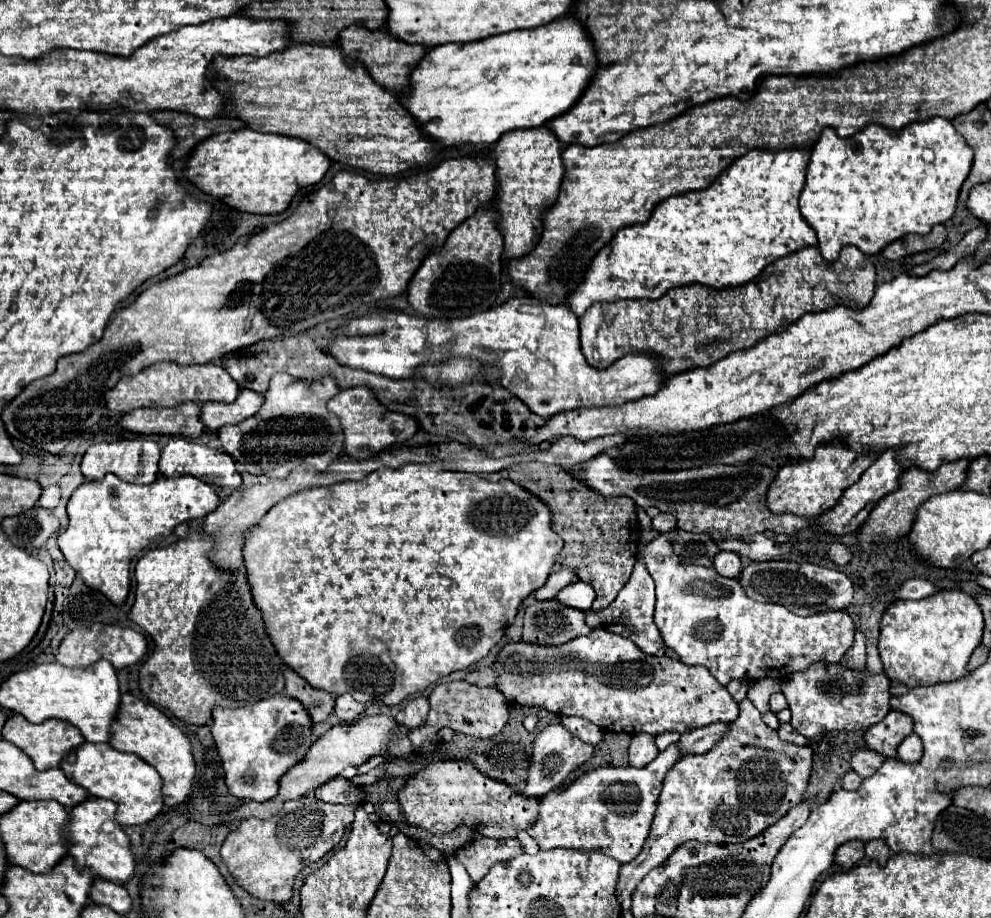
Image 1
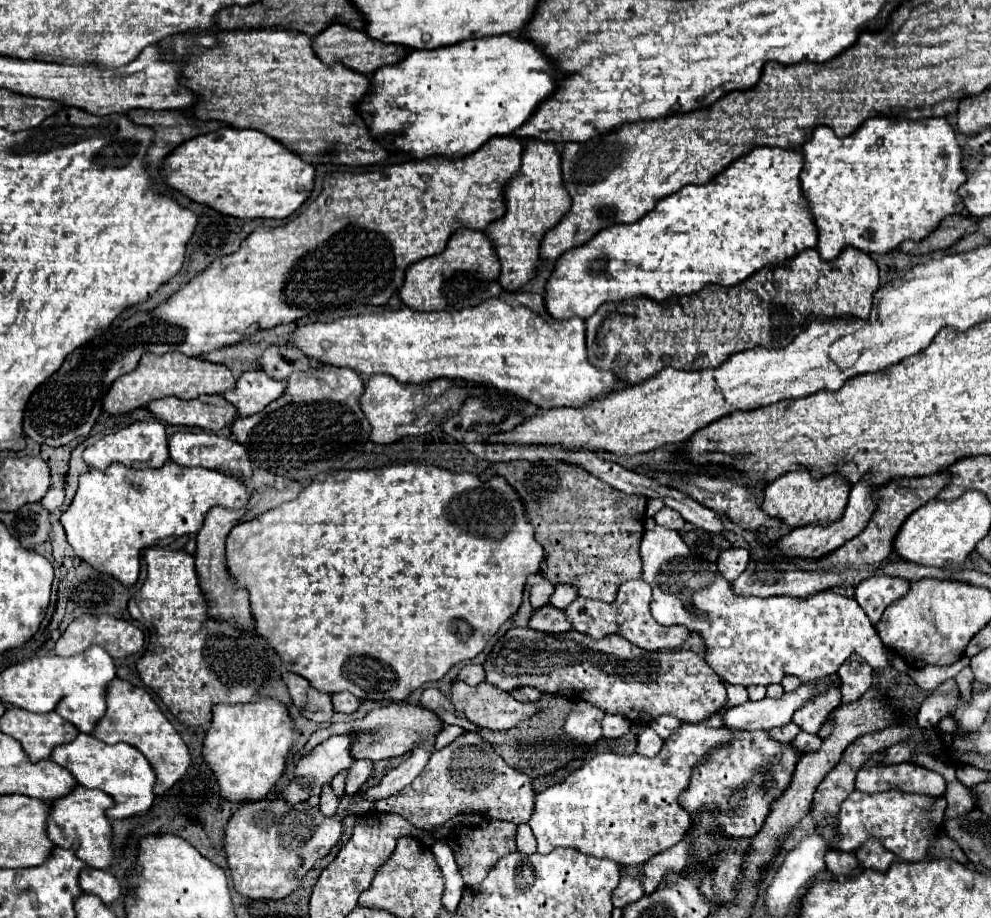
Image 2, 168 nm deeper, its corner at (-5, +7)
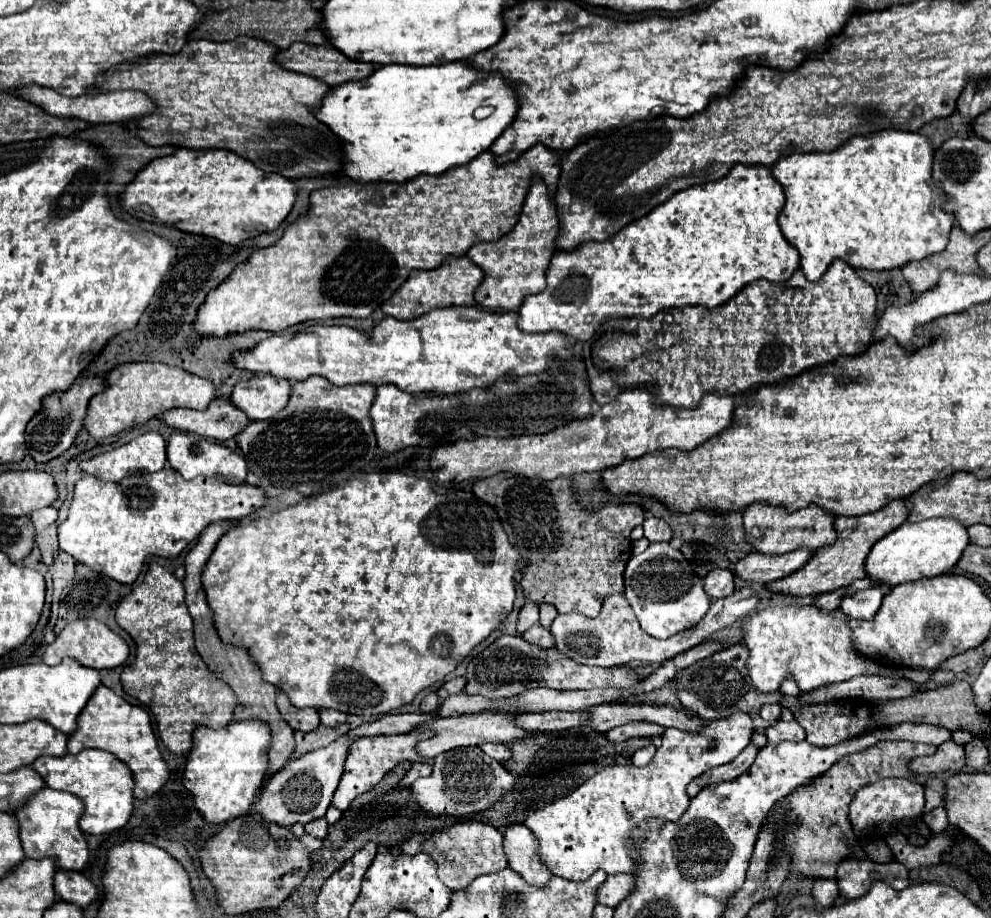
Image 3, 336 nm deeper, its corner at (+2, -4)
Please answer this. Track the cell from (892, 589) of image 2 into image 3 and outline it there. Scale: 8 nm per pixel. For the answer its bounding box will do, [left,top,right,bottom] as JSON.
[839,589,883,621]

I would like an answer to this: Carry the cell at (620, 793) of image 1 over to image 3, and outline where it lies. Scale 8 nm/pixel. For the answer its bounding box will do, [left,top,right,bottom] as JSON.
[523,709,751,881]

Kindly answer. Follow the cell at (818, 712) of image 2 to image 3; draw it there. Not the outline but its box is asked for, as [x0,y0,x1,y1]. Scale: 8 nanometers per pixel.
[767,721,805,743]

